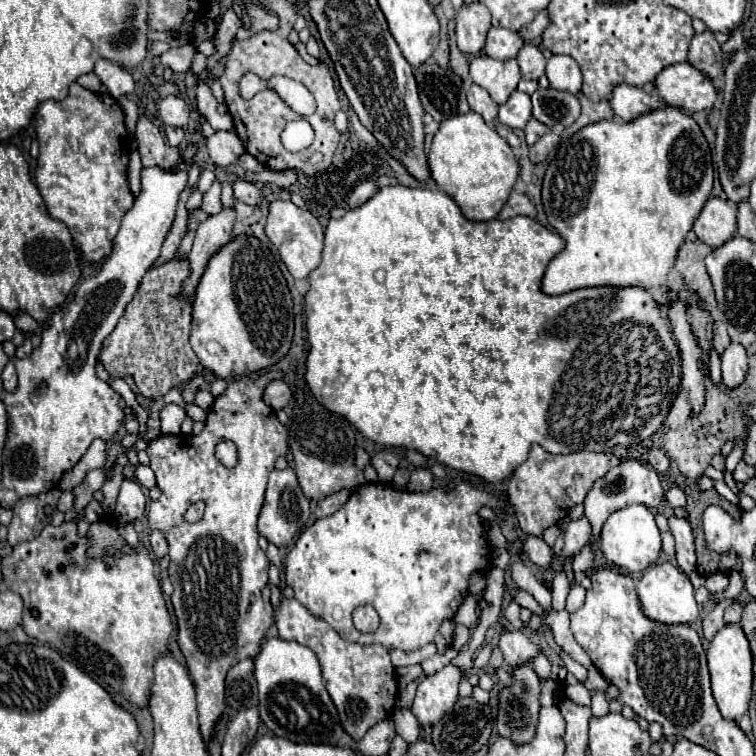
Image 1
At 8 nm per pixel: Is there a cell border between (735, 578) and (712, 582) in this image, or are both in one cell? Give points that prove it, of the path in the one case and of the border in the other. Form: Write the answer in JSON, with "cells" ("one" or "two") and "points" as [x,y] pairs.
{"cells":"two","points":[[711,593],[722,593],[727,588],[729,584],[728,575]]}

